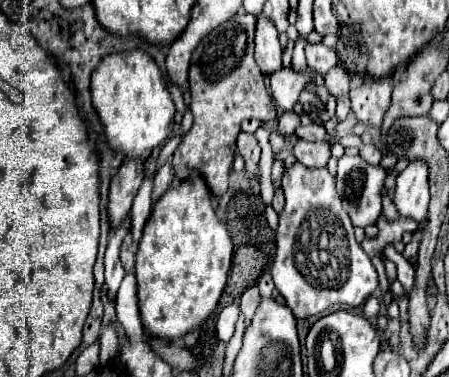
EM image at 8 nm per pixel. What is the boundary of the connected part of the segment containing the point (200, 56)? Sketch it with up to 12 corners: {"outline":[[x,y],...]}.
{"outline":[[232,16],[190,62],[194,124],[178,180],[228,190],[240,122],[278,118],[254,60],[256,16]]}

